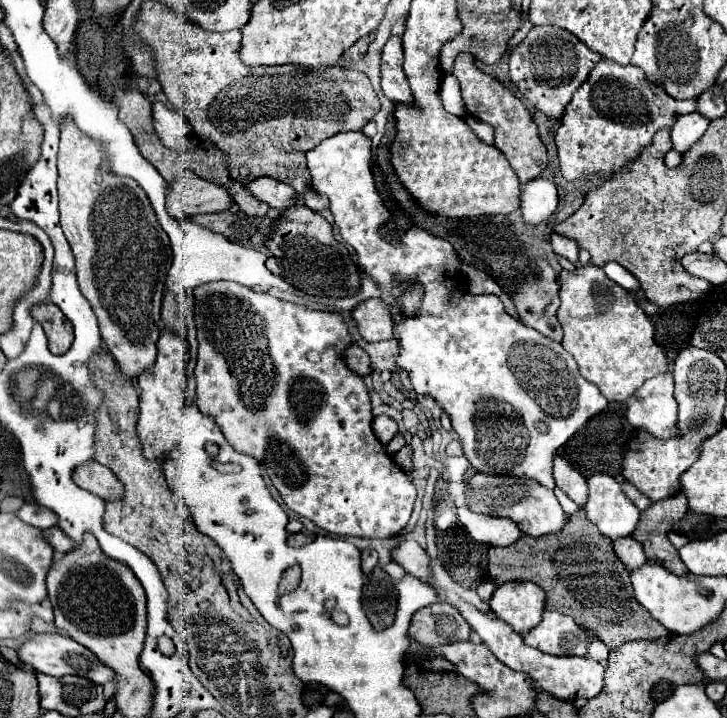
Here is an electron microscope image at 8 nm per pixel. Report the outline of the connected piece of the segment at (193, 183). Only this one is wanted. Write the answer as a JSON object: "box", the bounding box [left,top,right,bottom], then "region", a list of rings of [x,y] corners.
{"box":[167,170,233,220],"region":[[[185,170],[167,194],[167,210],[179,220],[205,212],[223,212],[233,206],[233,198],[225,186],[203,180],[195,172]]]}

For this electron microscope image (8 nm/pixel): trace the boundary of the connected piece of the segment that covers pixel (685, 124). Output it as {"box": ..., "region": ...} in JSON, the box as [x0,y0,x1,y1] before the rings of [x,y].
{"box":[671,112,709,152],"region":[[[699,112],[679,116],[677,124],[671,128],[671,144],[673,144],[671,148],[677,152],[687,152],[695,142],[699,142],[707,126],[709,126],[709,120]]]}

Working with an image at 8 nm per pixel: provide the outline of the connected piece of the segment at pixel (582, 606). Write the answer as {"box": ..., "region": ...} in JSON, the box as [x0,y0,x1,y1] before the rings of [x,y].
{"box":[489,510,669,648],"region":[[[585,510],[575,512],[569,518],[569,524],[557,534],[539,536],[539,538],[523,534],[519,538],[519,542],[515,542],[511,546],[505,546],[505,548],[491,546],[489,548],[489,574],[497,580],[497,584],[505,584],[509,580],[529,580],[529,582],[539,584],[547,592],[547,608],[549,610],[555,610],[555,612],[559,610],[561,614],[571,616],[579,626],[595,632],[597,638],[607,648],[617,648],[629,640],[655,640],[657,636],[669,634],[669,630],[665,626],[661,626],[657,620],[653,620],[649,616],[649,612],[635,600],[631,580],[629,580],[629,570],[617,558],[617,554],[613,550],[613,540],[603,536],[593,526],[593,522],[587,520]]]}

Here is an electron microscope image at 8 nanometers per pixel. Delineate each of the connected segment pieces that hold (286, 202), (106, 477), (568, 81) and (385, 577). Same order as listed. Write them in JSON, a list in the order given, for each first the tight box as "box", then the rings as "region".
[{"box":[245,176,299,210],"region":[[[267,176],[257,178],[257,180],[253,180],[253,182],[245,184],[245,186],[253,196],[257,196],[259,200],[271,204],[271,208],[285,210],[285,208],[297,204],[297,200],[299,200],[299,196],[293,190],[293,186],[289,186],[285,182],[277,182],[277,180],[267,178]]]},{"box":[73,462,125,502],"region":[[[99,462],[81,464],[81,468],[77,468],[77,472],[73,474],[73,482],[79,488],[97,494],[105,502],[119,500],[119,498],[123,498],[123,492],[125,492],[123,484],[117,480],[117,476]]]},{"box":[509,26,601,120],"region":[[[535,26],[527,34],[527,38],[511,52],[509,56],[509,76],[511,82],[517,86],[517,90],[539,110],[543,112],[549,120],[559,120],[571,102],[573,92],[587,80],[589,72],[595,68],[595,64],[601,60],[599,54],[593,54],[577,36],[573,36],[567,30],[561,30],[557,26]]]},{"box":[363,568,397,628],"region":[[[381,568],[373,570],[365,578],[363,586],[363,610],[371,622],[371,626],[387,628],[395,620],[395,608],[397,608],[397,588],[387,572]]]}]

